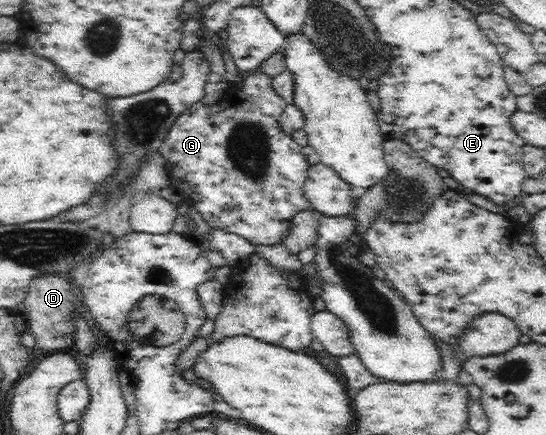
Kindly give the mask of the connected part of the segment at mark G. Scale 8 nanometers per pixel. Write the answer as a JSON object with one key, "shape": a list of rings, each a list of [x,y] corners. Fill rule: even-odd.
{"shape":[[[257,69],[249,72],[247,77],[242,79],[241,86],[237,87],[235,84],[229,85],[223,97],[216,104],[209,106],[200,101],[199,103],[193,103],[185,113],[181,113],[175,119],[175,123],[169,129],[169,133],[163,139],[163,143],[161,143],[158,151],[165,158],[171,184],[177,183],[177,193],[183,199],[189,199],[194,210],[202,215],[202,218],[211,228],[239,235],[241,238],[250,241],[253,245],[275,245],[281,243],[281,238],[285,238],[287,233],[289,233],[291,220],[297,213],[309,208],[309,200],[304,194],[304,183],[305,179],[307,179],[307,169],[309,169],[310,163],[306,160],[302,146],[293,140],[291,133],[285,133],[279,123],[279,118],[287,105],[288,103],[275,92],[272,77]]]}

